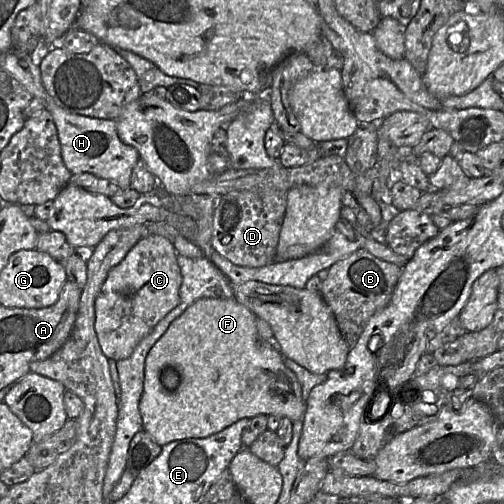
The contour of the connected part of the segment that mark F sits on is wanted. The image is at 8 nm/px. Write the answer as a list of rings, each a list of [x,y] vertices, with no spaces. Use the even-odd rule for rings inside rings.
[[[203,298],[190,305],[177,319],[175,319],[164,333],[164,335],[150,349],[146,360],[144,370],[144,389],[139,404],[140,414],[143,420],[143,429],[147,431],[153,440],[160,446],[166,445],[172,441],[183,440],[187,438],[206,438],[218,433],[237,422],[242,418],[251,419],[257,415],[275,415],[280,418],[287,417],[291,421],[302,421],[306,402],[302,395],[302,387],[295,373],[284,364],[284,357],[275,345],[262,340],[258,334],[256,316],[243,304],[233,298]],[[168,370],[176,371],[180,376],[180,382],[176,390],[165,391],[161,383],[162,372]]]

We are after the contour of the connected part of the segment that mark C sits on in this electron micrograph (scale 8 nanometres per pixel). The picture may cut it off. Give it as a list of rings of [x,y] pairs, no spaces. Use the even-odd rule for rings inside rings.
[[[148,233],[108,273],[94,303],[95,332],[109,360],[128,358],[138,344],[180,302],[178,253],[167,237]]]

